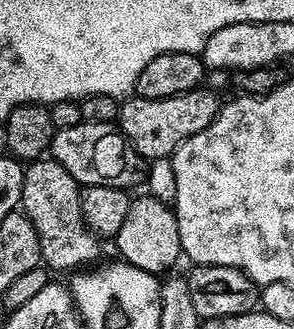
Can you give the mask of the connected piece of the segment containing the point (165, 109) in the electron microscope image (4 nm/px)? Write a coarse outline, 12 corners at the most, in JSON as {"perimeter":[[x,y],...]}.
{"perimeter":[[199,85],[127,98],[117,126],[143,160],[169,160],[224,106]]}

